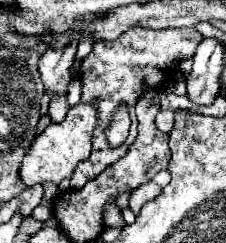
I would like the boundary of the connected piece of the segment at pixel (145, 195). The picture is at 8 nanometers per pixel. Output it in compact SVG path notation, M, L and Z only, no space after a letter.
M148 181L148 183L144 183L142 187L138 187L138 189L132 193L132 197L130 197L130 209L132 209L132 213L136 215L138 209L140 209L144 203L152 201L154 197L158 197L160 191L162 191L162 187L156 185L154 181Z

